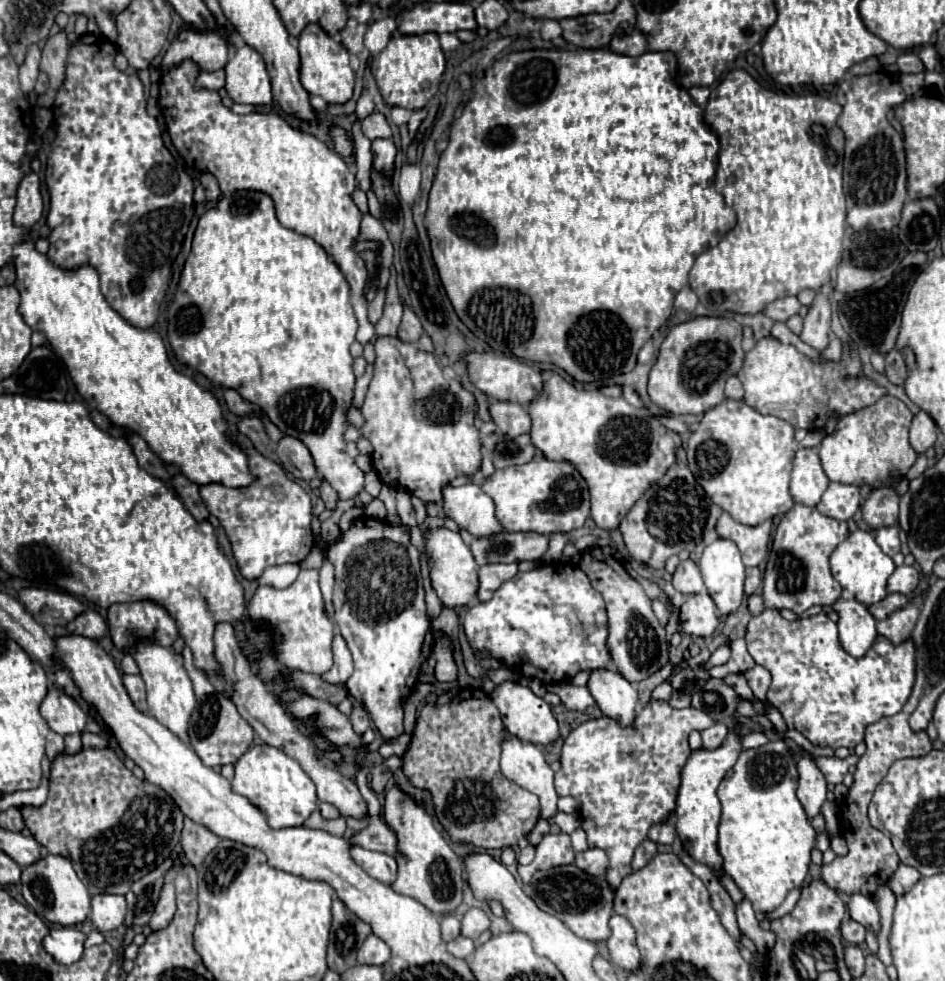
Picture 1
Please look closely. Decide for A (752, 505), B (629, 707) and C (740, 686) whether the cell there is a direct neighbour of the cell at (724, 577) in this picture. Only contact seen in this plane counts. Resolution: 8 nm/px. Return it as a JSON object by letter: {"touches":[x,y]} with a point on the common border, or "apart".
{"A":"apart","B":"apart","C":"apart"}

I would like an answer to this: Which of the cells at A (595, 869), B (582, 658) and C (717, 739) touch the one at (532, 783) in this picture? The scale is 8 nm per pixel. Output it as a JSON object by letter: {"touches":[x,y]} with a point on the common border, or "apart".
{"A":"apart","B":"apart","C":"apart"}

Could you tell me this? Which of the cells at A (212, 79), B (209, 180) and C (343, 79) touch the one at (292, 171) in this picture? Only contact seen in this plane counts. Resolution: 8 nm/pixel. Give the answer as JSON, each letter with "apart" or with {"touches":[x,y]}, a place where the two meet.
{"A":{"touches":[201,88]},"B":{"touches":[214,177]},"C":"apart"}

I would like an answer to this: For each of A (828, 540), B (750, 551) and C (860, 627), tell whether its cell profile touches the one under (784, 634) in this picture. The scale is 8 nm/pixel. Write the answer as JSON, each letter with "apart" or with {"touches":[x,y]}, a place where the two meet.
{"A":{"touches":[772,608]},"B":"apart","C":{"touches":[845,649]}}

